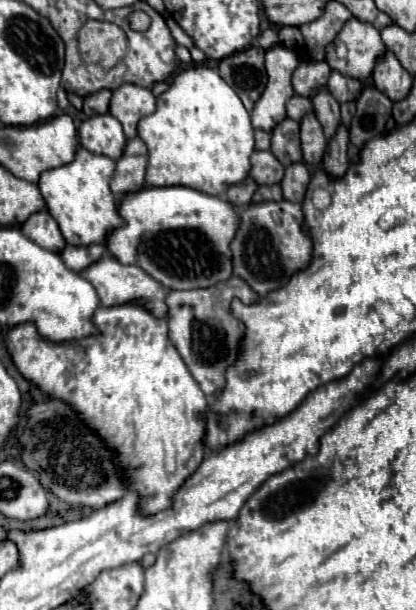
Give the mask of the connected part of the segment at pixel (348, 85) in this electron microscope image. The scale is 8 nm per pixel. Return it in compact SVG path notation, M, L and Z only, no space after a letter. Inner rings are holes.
M332 73L332 77L328 79L326 89L334 95L334 99L338 103L346 103L346 101L354 101L362 89L362 81L358 79L350 79L350 77L340 77L340 73Z

